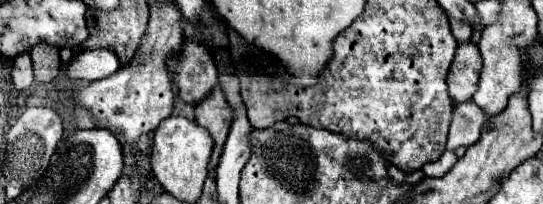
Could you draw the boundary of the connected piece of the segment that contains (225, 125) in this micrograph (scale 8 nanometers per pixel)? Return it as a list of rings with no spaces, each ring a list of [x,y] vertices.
[[[216,87],[206,101],[196,105],[196,123],[206,127],[214,139],[214,149],[212,149],[212,157],[210,157],[210,173],[214,175],[216,165],[220,161],[222,149],[224,149],[224,141],[228,137],[228,129],[230,129],[230,121],[232,121],[232,109],[228,107],[224,93],[220,87]]]

